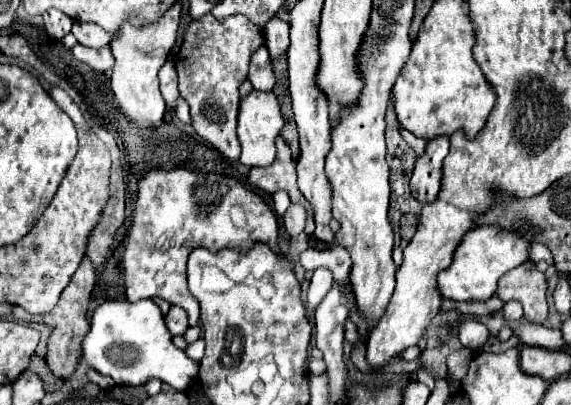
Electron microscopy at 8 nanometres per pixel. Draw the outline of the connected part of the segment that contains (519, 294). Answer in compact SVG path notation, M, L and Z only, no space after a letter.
M527 260L511 272L503 274L497 286L497 296L503 302L519 300L531 322L543 322L547 318L547 284L545 274L537 270L535 262Z

